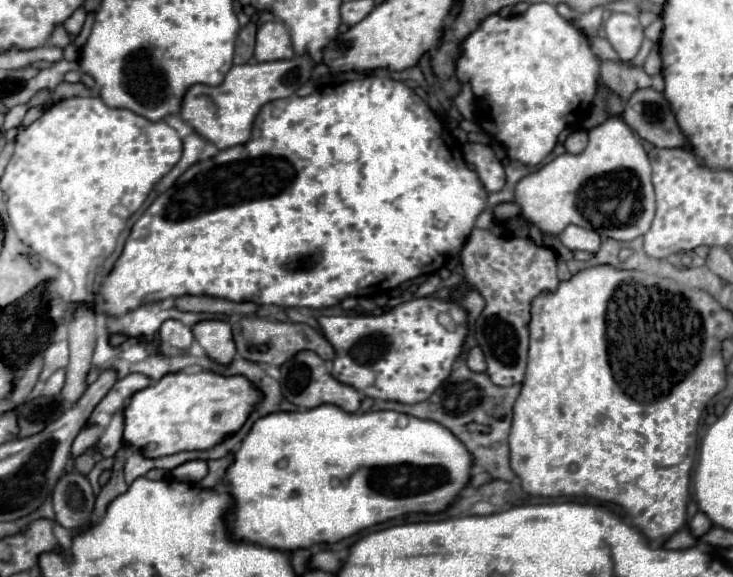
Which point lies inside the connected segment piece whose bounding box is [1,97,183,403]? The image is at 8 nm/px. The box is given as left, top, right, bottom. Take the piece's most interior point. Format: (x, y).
(70, 169)

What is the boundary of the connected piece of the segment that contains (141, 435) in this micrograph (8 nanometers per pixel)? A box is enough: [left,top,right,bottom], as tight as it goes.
[123,371,261,457]

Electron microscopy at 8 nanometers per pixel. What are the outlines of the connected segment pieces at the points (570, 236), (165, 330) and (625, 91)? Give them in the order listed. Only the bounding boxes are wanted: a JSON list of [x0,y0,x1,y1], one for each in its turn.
[[559,225,601,253],[159,319,193,351],[601,61,663,101]]

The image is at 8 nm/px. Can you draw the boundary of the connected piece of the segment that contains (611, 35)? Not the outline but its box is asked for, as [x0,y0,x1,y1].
[605,13,643,61]

